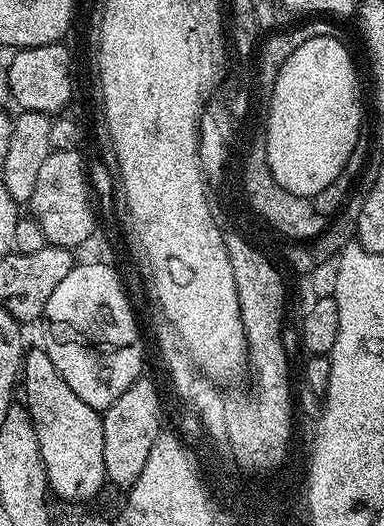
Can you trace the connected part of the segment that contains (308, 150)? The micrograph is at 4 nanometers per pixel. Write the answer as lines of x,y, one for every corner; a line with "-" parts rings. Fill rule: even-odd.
328,34
299,44
277,74
269,104
265,124
265,163
271,168
271,176
287,188
287,192
313,199
335,180
335,176
339,176
339,172
343,172
351,152
361,141
361,90
357,87
357,70
348,48
337,36

